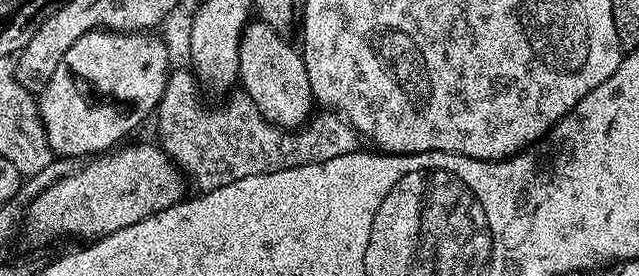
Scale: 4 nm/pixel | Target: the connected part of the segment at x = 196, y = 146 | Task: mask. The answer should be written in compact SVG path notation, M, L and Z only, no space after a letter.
M173 70L168 76L160 105L154 112L156 127L160 130L159 146L163 147L173 163L179 165L196 182L196 191L203 193L213 191L222 185L230 185L234 181L242 181L242 177L258 177L266 173L278 173L282 169L298 169L302 165L318 165L330 161L334 157L342 157L346 153L354 153L361 146L361 136L357 135L343 115L324 109L313 114L307 124L299 129L275 127L250 101L243 90L236 89L227 96L221 107L204 107L200 100L197 80L193 72Z

